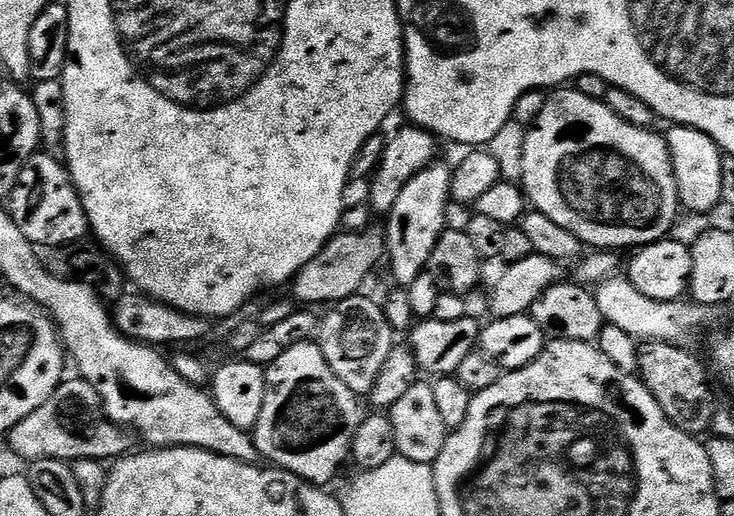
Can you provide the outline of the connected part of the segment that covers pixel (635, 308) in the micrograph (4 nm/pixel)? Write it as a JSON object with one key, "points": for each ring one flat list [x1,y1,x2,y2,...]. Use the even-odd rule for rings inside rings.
{"points":[[616,274,603,281,602,286,595,289,601,321,605,325,613,324,637,341,667,340,683,341,683,336,691,334,695,328,704,324,705,305,695,302,675,300,674,302,654,302,654,298,646,298,646,294,634,290,634,286,623,275]]}

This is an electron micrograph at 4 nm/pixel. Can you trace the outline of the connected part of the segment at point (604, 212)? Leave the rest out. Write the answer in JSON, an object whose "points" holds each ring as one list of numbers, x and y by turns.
{"points":[[572,86,561,87,548,96,546,106,542,106,542,114,538,114,538,118,527,129,527,132,528,137,524,140,524,157,520,160,521,166,524,167,522,191,527,203,535,211,546,214,546,218,550,218,550,222,556,222,558,226,562,226,562,230,568,230,570,234,574,234,574,238,578,238,581,245,592,250,617,250,616,248,635,250,645,244,652,244,655,240,665,239,671,233,668,231,675,226,676,215,681,215,682,209,678,198,678,182,674,178,674,166,670,158,668,142,661,133,659,136,656,130,630,126,630,122,622,122,622,118,618,118,618,114,610,111,603,100,586,98,586,94,577,92,575,87]]}

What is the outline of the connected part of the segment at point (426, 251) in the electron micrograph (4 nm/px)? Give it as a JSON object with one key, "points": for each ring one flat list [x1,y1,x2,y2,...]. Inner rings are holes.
{"points":[[433,162,426,170,410,178,398,194,398,202,394,202,392,211,387,213,386,264,392,267,397,285,407,286,418,278,418,274,426,271,428,258,440,235,446,231,444,215,452,200,452,168,440,163]]}

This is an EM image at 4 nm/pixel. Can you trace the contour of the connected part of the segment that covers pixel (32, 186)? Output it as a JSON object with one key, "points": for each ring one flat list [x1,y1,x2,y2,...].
{"points":[[41,150,29,158,11,194,10,211,18,230,22,230,32,244,41,249,59,250,79,245,83,241,80,239,84,235,87,237,90,229,88,215,80,201,80,191,74,186,67,167,52,156]]}

